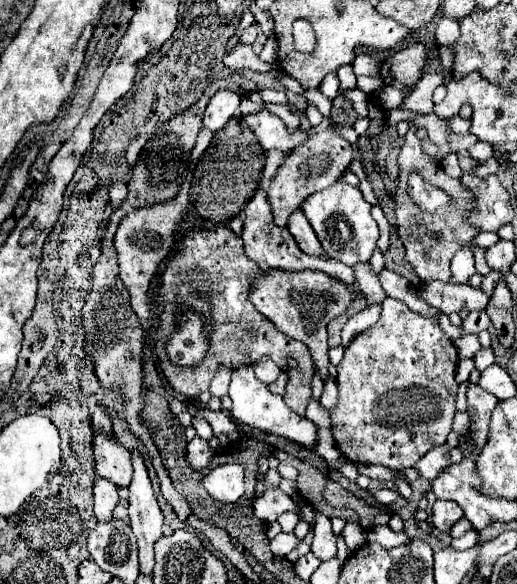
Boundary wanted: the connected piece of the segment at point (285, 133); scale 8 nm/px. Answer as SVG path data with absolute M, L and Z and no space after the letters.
M268 110L244 116L244 122L248 124L248 128L254 130L256 138L260 140L264 150L288 152L288 150L292 150L292 148L296 148L308 140L306 130L302 130L298 126L294 132L290 132L286 128L286 124L276 114L268 112Z

